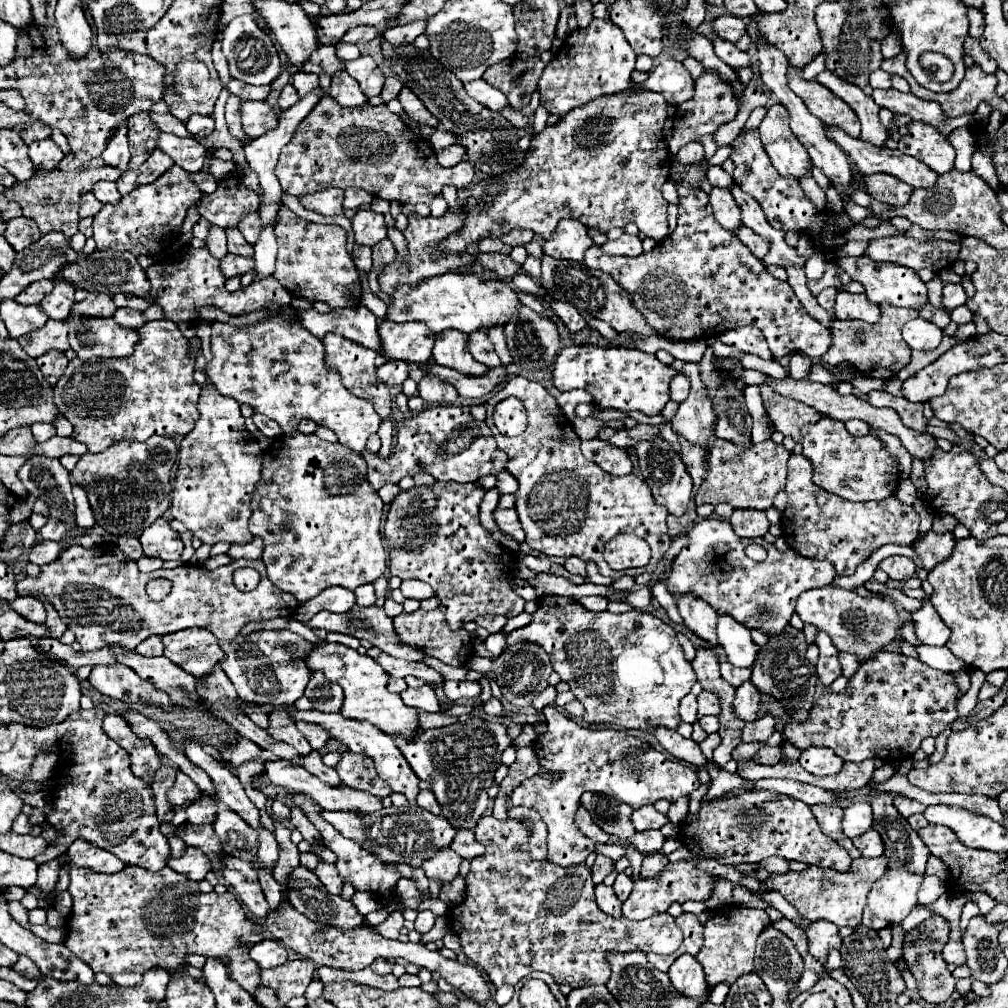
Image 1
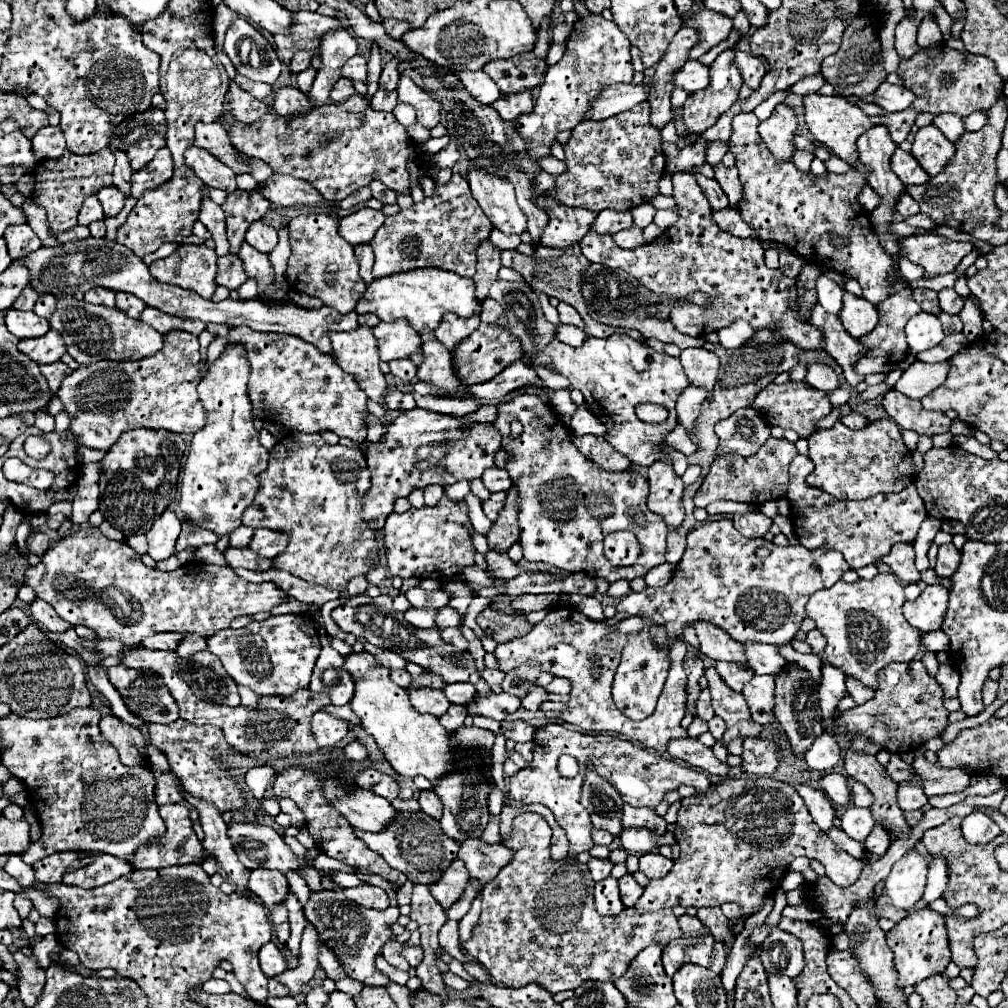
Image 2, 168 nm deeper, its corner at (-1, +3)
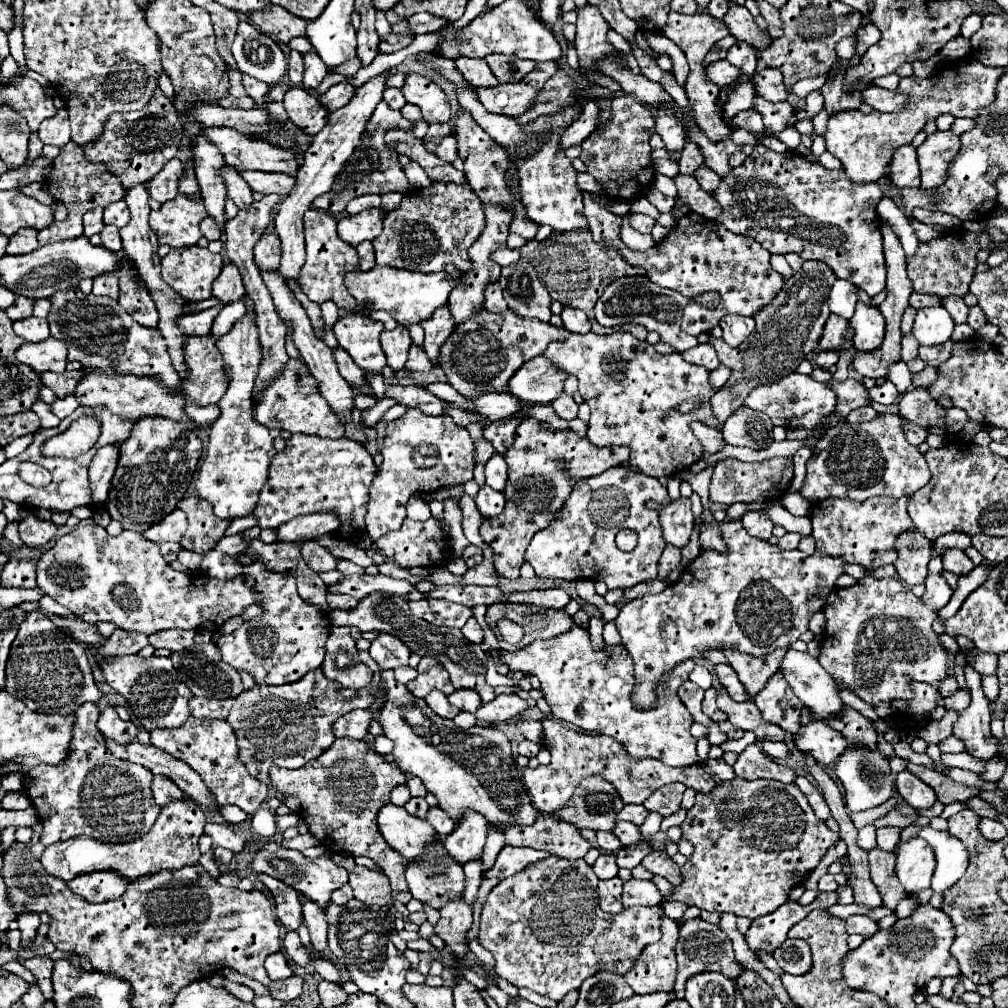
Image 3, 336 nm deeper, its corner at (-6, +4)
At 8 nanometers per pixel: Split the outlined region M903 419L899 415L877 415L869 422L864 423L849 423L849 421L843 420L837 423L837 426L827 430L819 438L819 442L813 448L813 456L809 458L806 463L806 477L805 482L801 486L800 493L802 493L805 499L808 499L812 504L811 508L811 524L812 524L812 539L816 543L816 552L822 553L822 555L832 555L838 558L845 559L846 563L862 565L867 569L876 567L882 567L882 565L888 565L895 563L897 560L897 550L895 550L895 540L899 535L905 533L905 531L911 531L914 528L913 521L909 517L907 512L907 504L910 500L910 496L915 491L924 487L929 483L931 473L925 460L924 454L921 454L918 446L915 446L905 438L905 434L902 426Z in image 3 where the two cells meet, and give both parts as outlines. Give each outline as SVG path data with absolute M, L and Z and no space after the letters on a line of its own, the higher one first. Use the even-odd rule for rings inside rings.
M884 414L864 423L837 423L821 435L813 448L800 493L810 503L830 497L862 502L876 496L913 495L929 483L931 473L924 454L905 438L902 422L897 414Z
M876 496L862 502L836 497L812 502L811 535L816 543L816 552L843 558L846 563L856 563L867 569L895 563L898 556L895 540L914 528L907 512L909 500L910 496Z

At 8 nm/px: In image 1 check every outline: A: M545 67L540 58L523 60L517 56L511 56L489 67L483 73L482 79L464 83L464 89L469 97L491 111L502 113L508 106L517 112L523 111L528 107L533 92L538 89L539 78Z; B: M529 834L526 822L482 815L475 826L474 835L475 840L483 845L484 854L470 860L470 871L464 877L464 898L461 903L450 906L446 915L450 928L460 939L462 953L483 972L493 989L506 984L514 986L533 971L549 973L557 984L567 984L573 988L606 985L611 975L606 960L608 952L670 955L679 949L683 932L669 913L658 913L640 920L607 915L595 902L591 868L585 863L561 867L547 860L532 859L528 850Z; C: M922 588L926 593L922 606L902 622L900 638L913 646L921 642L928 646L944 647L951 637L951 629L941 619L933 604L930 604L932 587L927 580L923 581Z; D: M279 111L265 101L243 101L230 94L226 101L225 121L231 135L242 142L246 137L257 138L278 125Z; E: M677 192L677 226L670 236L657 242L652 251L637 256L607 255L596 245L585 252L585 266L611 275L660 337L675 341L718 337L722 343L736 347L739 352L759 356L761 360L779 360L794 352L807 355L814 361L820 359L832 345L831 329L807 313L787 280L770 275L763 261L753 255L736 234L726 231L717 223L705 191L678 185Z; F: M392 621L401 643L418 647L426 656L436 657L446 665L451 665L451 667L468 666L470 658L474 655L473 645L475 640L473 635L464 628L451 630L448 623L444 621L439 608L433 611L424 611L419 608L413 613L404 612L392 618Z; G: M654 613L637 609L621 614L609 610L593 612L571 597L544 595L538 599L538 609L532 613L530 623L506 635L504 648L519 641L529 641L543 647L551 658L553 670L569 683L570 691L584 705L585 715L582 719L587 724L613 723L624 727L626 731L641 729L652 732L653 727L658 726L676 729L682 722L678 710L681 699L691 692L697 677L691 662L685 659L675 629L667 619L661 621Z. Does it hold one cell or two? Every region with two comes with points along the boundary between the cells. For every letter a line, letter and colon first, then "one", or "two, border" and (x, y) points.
A: two, border (482, 78), (492, 86), (495, 86), (504, 95), (508, 105)
B: one
C: two, border (907, 618), (913, 622), (913, 630), (919, 642)
D: two, border (241, 102), (241, 125), (246, 135)
E: two, border (717, 336), (730, 328), (744, 325), (756, 327), (764, 337), (768, 349), (774, 358)
F: one
G: one

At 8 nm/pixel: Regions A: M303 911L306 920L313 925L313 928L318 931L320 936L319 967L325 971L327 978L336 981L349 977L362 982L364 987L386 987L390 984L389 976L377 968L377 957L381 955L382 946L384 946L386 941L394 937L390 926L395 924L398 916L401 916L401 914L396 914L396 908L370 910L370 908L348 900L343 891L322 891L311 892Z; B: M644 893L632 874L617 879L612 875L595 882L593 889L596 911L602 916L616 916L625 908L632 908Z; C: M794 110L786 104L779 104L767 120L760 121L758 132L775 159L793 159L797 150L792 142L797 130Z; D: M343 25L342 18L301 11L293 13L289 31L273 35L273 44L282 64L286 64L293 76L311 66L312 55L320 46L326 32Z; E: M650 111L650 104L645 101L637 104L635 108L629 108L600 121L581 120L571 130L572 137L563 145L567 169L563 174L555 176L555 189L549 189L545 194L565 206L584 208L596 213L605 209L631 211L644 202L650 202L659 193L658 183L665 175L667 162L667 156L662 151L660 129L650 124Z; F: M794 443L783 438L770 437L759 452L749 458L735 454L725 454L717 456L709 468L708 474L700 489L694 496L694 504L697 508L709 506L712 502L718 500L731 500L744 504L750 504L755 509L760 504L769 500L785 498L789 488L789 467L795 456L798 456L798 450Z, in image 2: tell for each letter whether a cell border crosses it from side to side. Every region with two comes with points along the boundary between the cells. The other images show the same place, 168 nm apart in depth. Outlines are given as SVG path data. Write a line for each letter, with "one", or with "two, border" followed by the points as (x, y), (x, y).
A: two, border (321, 943), (323, 942), (333, 953), (347, 976)
B: two, border (618, 879), (619, 898), (625, 907)
C: one
D: two, border (315, 52), (312, 49), (299, 50), (289, 60), (289, 65)
E: one
F: one

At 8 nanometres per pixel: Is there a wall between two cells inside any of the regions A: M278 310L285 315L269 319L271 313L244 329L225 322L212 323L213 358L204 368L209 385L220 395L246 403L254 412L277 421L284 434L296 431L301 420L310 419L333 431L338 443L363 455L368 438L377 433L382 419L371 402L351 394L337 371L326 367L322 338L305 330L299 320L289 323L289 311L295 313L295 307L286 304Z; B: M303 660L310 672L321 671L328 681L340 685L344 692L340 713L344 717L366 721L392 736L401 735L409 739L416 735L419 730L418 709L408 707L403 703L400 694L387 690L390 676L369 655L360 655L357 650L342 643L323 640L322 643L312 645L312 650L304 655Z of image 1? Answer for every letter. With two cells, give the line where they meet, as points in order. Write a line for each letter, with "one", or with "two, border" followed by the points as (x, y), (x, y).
A: one
B: one

